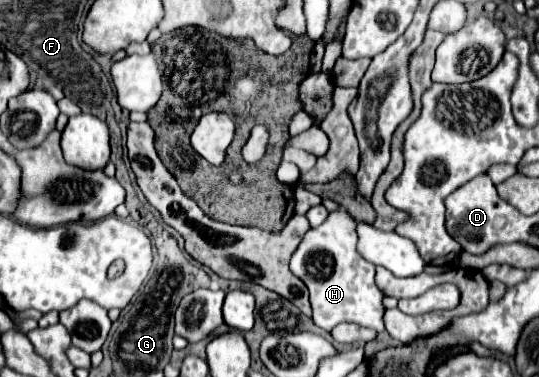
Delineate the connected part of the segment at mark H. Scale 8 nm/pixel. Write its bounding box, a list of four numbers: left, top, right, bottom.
[291,209,383,331]

